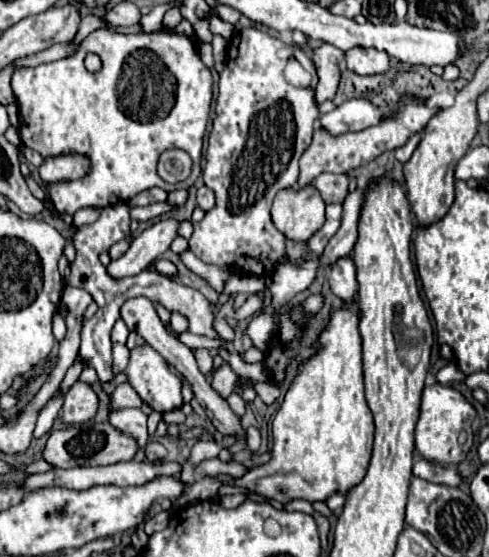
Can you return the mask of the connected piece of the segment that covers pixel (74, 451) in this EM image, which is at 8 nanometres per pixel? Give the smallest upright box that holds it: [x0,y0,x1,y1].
[43,423,137,467]

